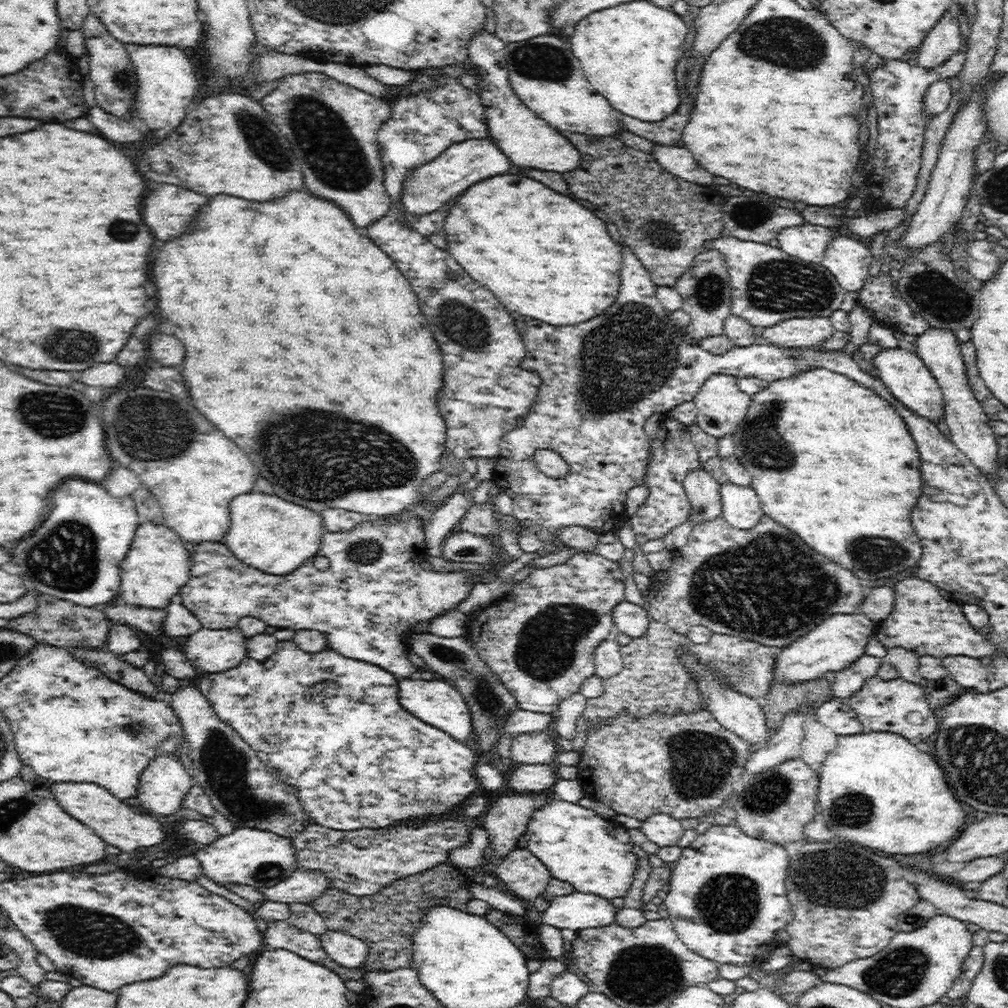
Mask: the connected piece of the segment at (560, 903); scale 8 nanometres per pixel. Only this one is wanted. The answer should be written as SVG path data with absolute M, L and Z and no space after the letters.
M574 891L557 896L541 912L542 923L559 929L571 928L578 932L584 929L605 927L615 922L618 908L603 896Z

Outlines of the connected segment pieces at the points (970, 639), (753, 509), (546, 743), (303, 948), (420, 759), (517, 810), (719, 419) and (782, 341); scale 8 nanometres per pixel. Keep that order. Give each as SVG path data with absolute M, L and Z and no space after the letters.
M910 576L898 582L894 587L896 600L892 612L875 628L875 638L879 640L886 650L902 647L916 651L918 656L930 655L937 659L945 656L996 656L998 645L990 641L988 636L982 636L977 628L966 619L962 604L954 600L945 600L940 594L940 588L922 580L918 576Z
M721 484L723 518L730 527L739 530L751 530L763 518L761 502L751 487L738 487L736 484Z
M551 732L524 733L513 736L510 756L516 764L548 764L559 754L556 735Z
M287 920L267 922L263 940L270 948L294 952L306 960L318 962L318 960L323 961L328 958L327 953L323 950L320 936L300 930Z
M284 640L284 642L278 642L278 654L272 660L258 662L254 658L246 658L246 660L242 660L242 664L238 664L238 668L229 668L222 672L210 672L204 678L196 679L195 685L208 699L220 720L229 724L231 729L257 752L262 764L278 770L277 777L284 784L296 789L302 808L306 816L309 816L307 818L308 823L316 823L336 830L353 831L364 827L377 829L396 825L400 822L417 821L418 819L440 819L459 815L466 798L468 800L480 785L474 773L475 766L480 760L475 751L446 732L431 726L431 724L426 724L416 716L410 716L410 712L404 710L398 702L398 681L399 678L378 665L340 656L334 650L322 650L322 652L316 652L316 654L308 654L308 652L300 650L292 640Z
M548 794L505 795L491 801L484 814L484 829L496 857L504 858L517 847L517 840L525 832L530 818L538 808L550 803Z
M715 374L709 376L694 396L696 408L698 409L697 424L708 434L722 438L731 435L738 423L746 416L752 397L742 389L738 389L737 378L726 374Z
M794 317L782 320L774 326L760 329L764 342L796 349L801 346L822 346L836 333L829 318Z

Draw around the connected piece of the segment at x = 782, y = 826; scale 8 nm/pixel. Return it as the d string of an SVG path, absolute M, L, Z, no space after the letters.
M801 758L788 759L778 764L746 778L734 796L735 824L748 836L777 842L786 845L788 842L798 842L804 840L804 828L806 824L814 820L818 813L816 800L819 787L818 772L812 770Z

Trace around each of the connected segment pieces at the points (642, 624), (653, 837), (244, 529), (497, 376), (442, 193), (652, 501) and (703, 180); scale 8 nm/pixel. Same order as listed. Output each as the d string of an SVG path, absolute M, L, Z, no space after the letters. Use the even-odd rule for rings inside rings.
M626 599L613 608L613 623L616 632L623 632L632 638L646 634L649 619L646 607L636 605Z
M656 813L643 820L640 829L648 840L659 847L676 847L685 831L680 820L666 813Z
M264 492L236 496L230 504L229 514L232 518L231 526L223 542L240 561L262 572L288 574L300 568L306 558L314 556L320 550L320 540L325 532L322 516L298 504L290 504L278 496Z
M393 215L382 216L380 220L372 222L372 226L366 232L374 240L374 244L378 244L382 252L386 252L402 270L402 274L410 280L418 296L418 304L422 312L426 314L426 320L434 332L434 338L438 340L442 348L444 384L436 402L438 402L438 410L442 412L447 429L440 472L444 471L451 476L460 477L465 471L466 459L476 460L478 456L490 459L498 457L501 438L517 427L516 420L527 415L534 404L534 396L538 394L540 378L528 374L520 367L520 362L526 354L520 324L514 322L510 312L504 310L504 306L494 298L494 294L480 292L478 282L470 278L448 250L436 248L432 242L428 241L428 237L408 227L408 224L404 225ZM449 272L457 274L457 279L448 278L446 274Z
M473 138L452 144L440 156L432 158L426 164L416 166L406 174L406 180L402 184L402 194L400 194L402 210L412 219L430 214L444 206L450 199L460 196L474 182L480 182L496 174L504 174L508 170L510 170L510 160L496 146L494 140Z
M662 416L656 437L651 443L651 453L643 484L648 487L648 498L634 516L628 518L634 533L648 540L663 539L675 527L689 520L691 504L684 491L683 480L689 471L702 468L698 452L688 434L688 426L676 418Z
M656 143L653 148L653 155L656 162L671 172L674 176L679 176L684 180L697 185L711 185L714 182L714 176L706 176L704 168L696 164L694 156L684 147L668 146Z

